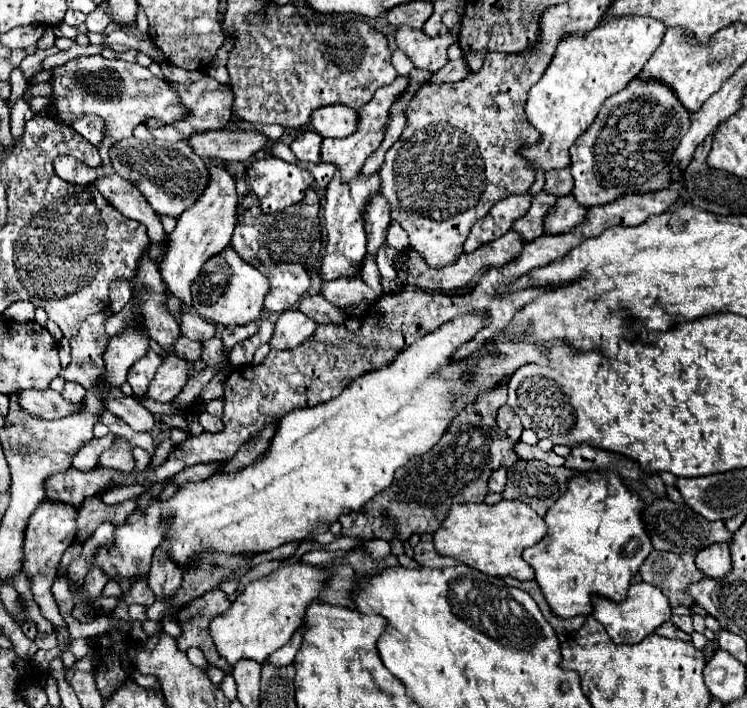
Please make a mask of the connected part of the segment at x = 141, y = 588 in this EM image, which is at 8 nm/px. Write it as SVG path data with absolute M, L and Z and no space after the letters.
M136 580L136 582L132 584L130 594L128 594L128 596L124 596L124 600L126 600L126 604L152 606L152 604L154 604L154 600L156 600L156 596L152 594L152 590L150 590L150 586L148 586L148 582L146 582L146 580Z

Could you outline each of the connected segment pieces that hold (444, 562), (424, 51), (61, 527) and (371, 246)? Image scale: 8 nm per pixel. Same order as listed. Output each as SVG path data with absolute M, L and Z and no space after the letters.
M418 542L414 548L414 560L420 562L422 566L428 566L428 568L444 568L444 566L456 566L458 564L454 558L438 554L432 542Z
M400 26L396 32L396 44L402 52L406 52L416 68L424 68L436 72L440 66L448 62L448 46L456 42L450 34L430 38L418 28Z
M44 498L28 520L26 542L24 542L24 556L26 558L24 558L24 568L22 570L32 578L32 594L34 594L36 604L40 606L42 616L48 618L56 626L56 636L58 636L58 646L60 648L64 648L68 644L70 634L68 634L68 624L64 622L50 588L52 588L52 582L56 580L58 564L60 564L60 558L62 558L64 550L76 538L76 516L78 516L78 508L74 508L72 504L64 504L60 500Z
M378 196L376 200L372 200L372 204L368 204L368 216L364 216L364 220L368 220L366 258L370 258L370 256L376 256L380 246L386 242L386 228L390 224L390 208L384 196Z

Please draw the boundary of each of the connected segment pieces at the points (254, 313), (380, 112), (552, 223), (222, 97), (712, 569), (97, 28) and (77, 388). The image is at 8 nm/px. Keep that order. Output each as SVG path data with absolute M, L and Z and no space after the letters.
M226 248L224 252L212 256L202 272L198 274L196 282L192 282L192 308L196 314L200 314L204 320L220 326L238 326L238 324L250 324L260 320L264 312L264 298L270 290L268 278L252 268L248 262L244 262L240 256L236 256L234 248Z
M400 76L390 86L380 88L374 94L374 98L366 106L362 106L358 110L358 124L356 124L356 132L354 134L346 136L344 140L326 138L322 142L322 162L336 164L338 170L342 172L342 180L352 180L352 176L356 176L356 172L360 172L360 168L364 166L366 158L382 144L384 132L386 132L386 126L388 126L388 120L390 120L390 108L400 98L400 94L408 88L408 82L410 82L408 76Z
M574 196L558 198L556 204L544 216L542 228L544 228L546 234L564 234L564 232L570 232L576 224L580 224L580 220L584 220L586 210L588 208L580 208L580 204L576 204Z
M204 76L190 86L170 84L170 88L178 92L180 102L188 112L188 116L172 124L184 136L206 130L220 130L230 122L230 108L234 100L232 90L218 84L214 78Z
M726 542L706 546L696 554L696 566L710 578L722 578L730 572L730 548Z
M96 6L96 10L90 12L86 18L86 28L90 32L104 32L108 22L110 22L110 16L106 14L106 10L102 6Z
M66 382L62 396L64 396L68 402L78 404L78 402L84 398L84 392L86 392L86 390L84 390L80 384L76 384L76 382Z

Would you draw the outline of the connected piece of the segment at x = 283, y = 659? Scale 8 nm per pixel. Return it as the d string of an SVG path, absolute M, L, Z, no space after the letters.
M288 642L288 644L284 644L282 648L278 648L268 660L272 662L272 664L276 664L276 666L284 666L284 664L290 664L292 660L294 660L294 656L296 656L296 652L298 652L298 648L300 646L292 646L292 642Z

